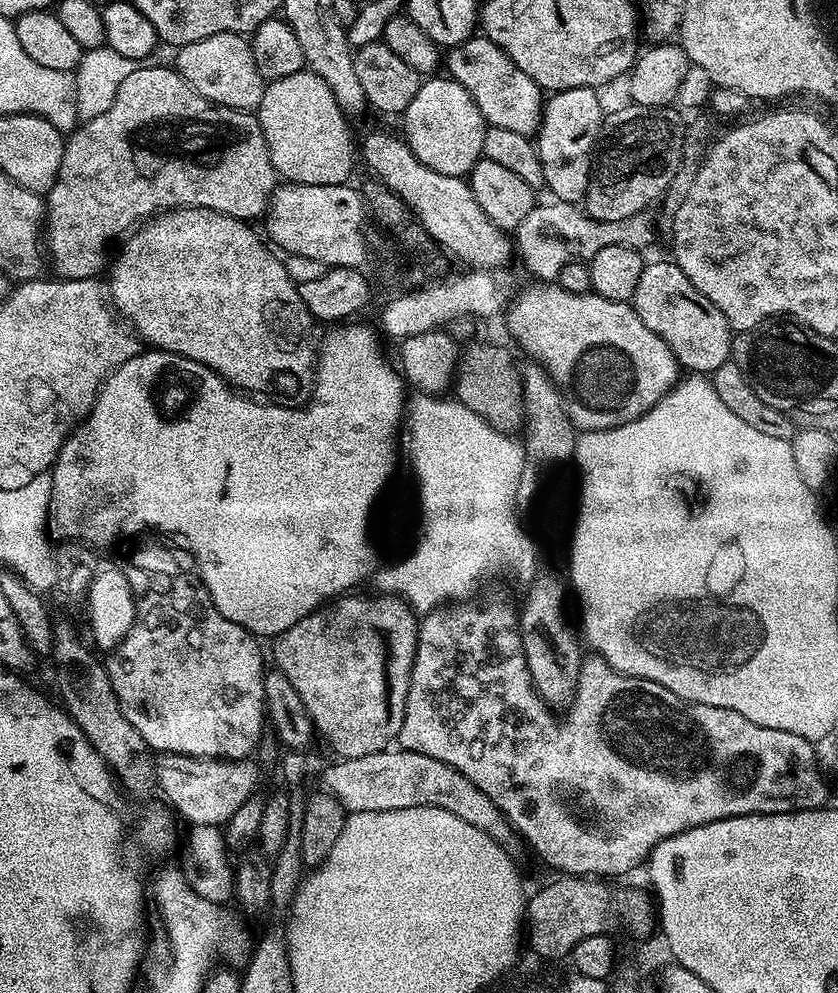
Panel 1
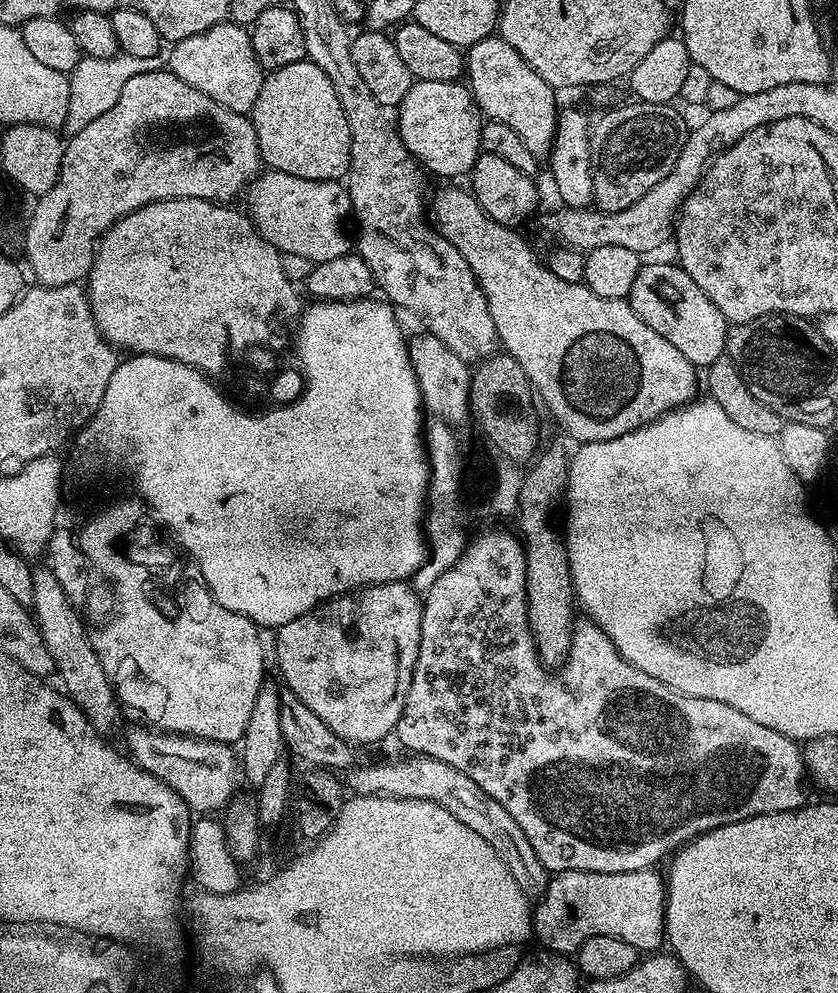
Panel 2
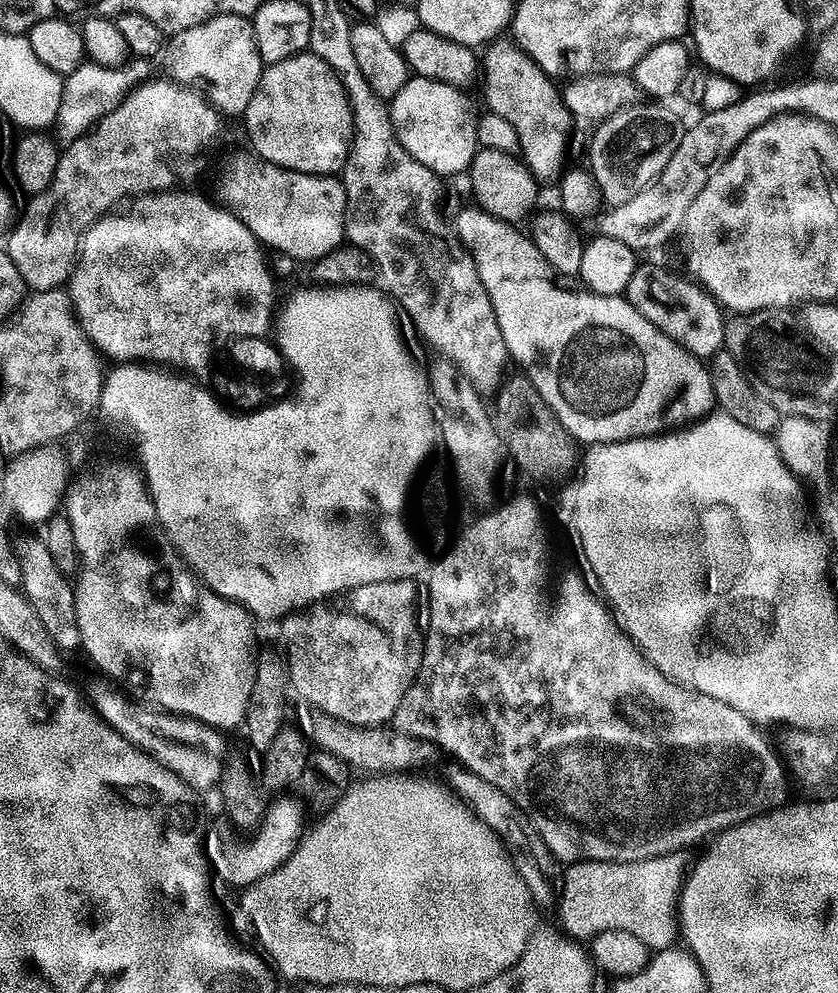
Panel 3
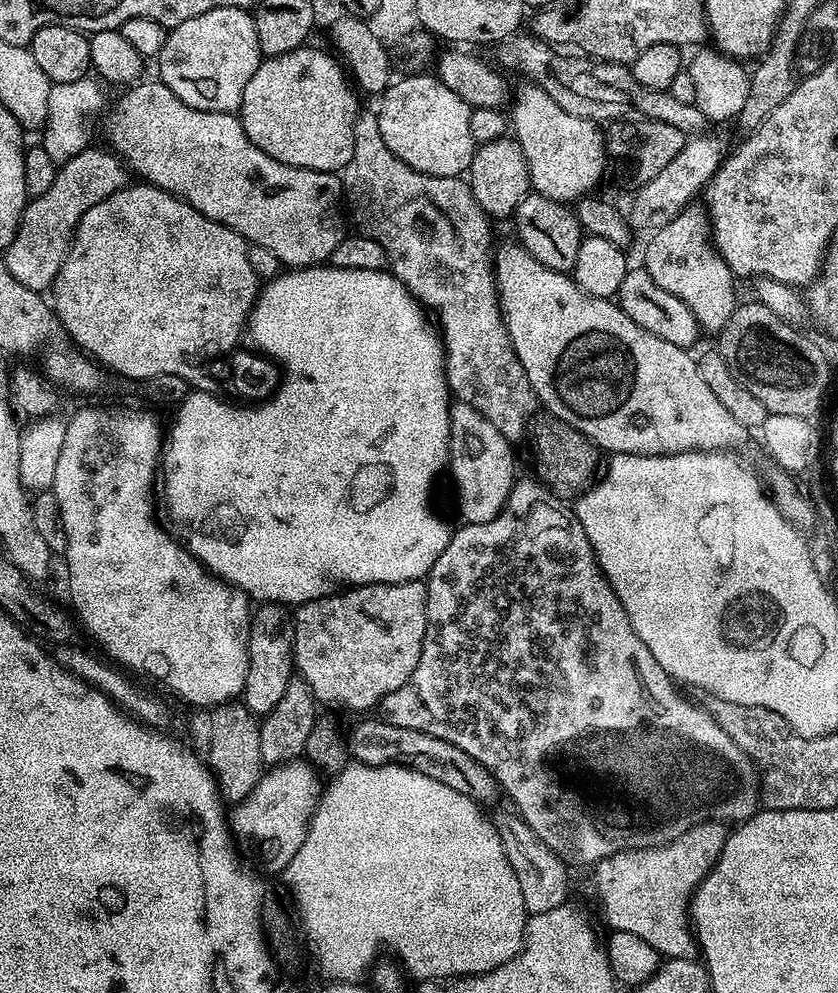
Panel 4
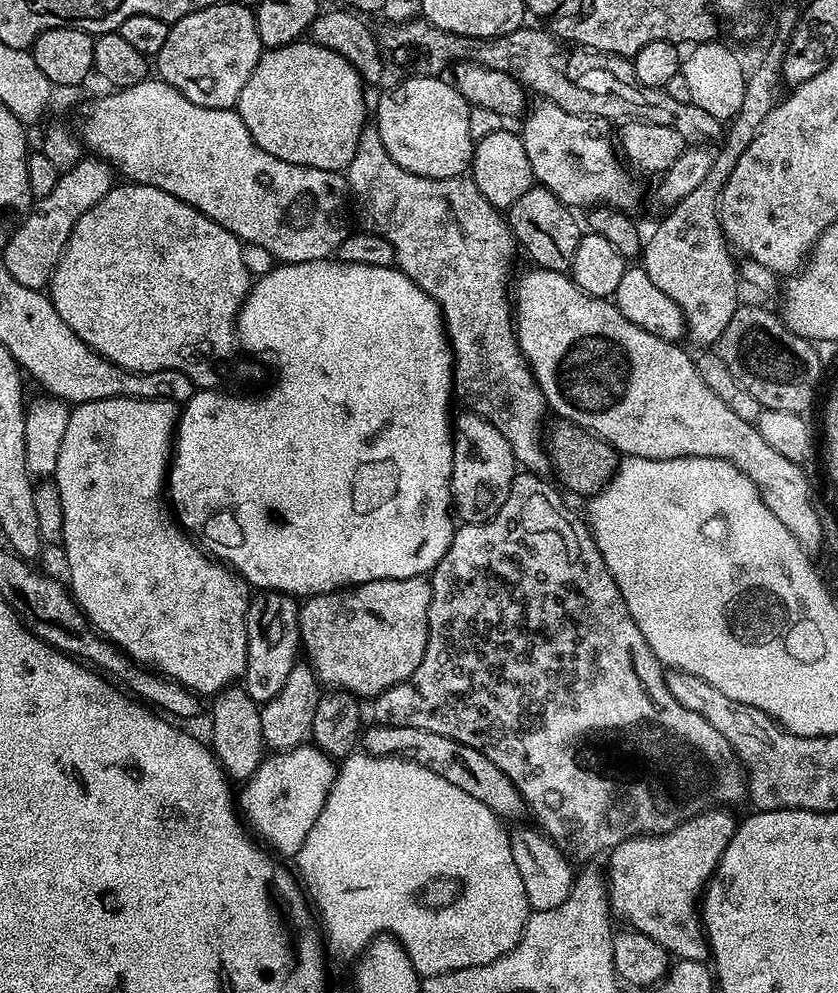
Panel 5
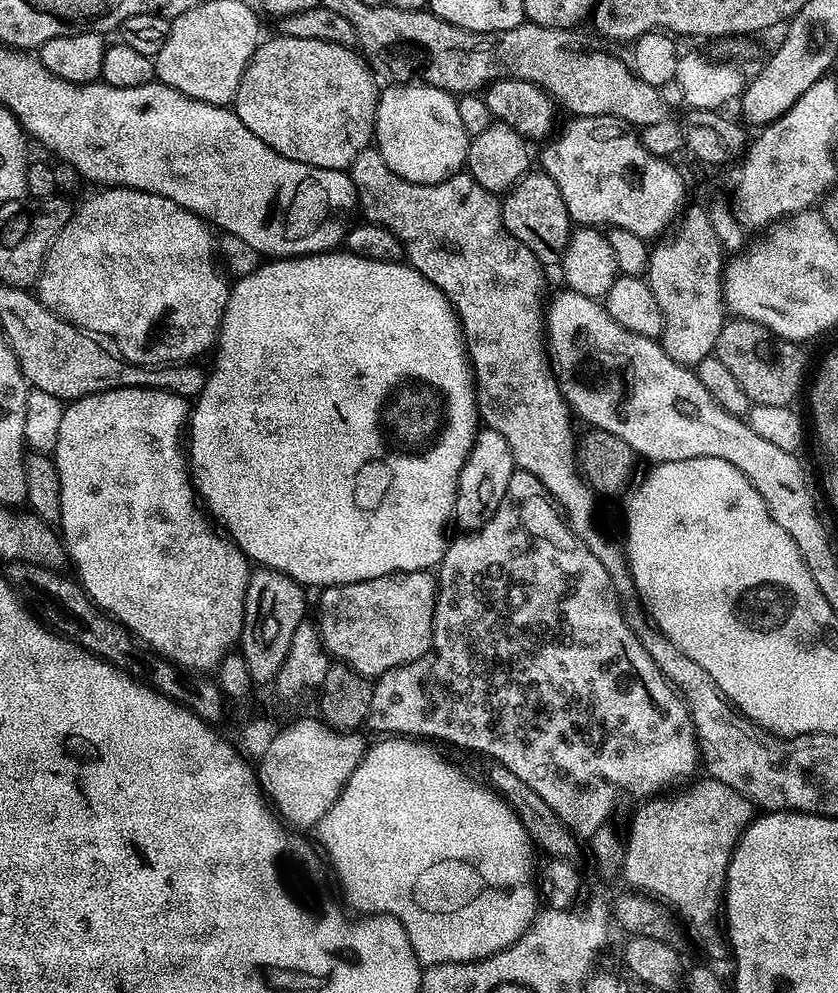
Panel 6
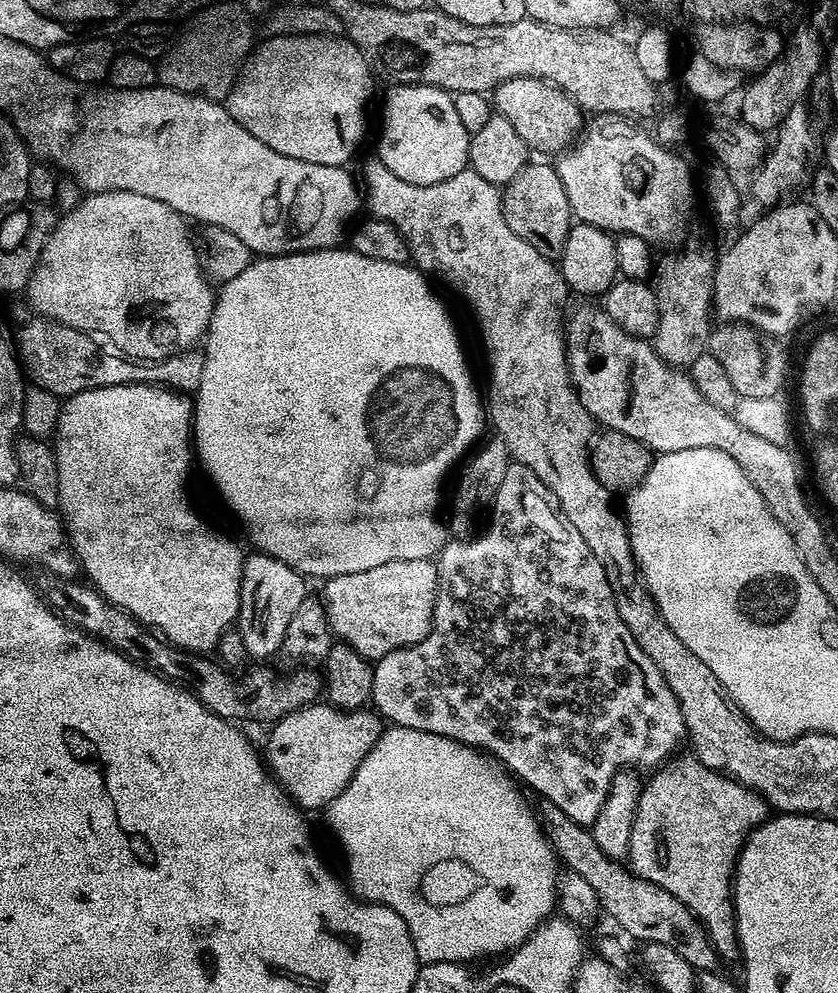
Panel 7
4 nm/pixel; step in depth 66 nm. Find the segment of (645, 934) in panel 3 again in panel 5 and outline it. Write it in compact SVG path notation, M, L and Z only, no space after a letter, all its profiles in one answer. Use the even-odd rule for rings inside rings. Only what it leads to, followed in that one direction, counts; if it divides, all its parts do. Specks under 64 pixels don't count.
M709 810L706 812L699 812L697 816L692 816L684 823L675 828L673 832L666 832L663 834L653 834L650 836L636 836L633 840L622 842L618 847L611 849L608 862L606 861L606 873L608 882L609 901L612 903L611 911L617 917L620 916L625 920L624 924L629 929L636 929L647 937L652 938L658 945L665 948L669 957L676 960L689 960L690 962L705 962L709 959L710 949L708 946L708 937L704 934L704 925L702 923L702 897L705 888L708 886L708 881L716 873L717 868L720 866L720 859L726 850L726 846L730 842L730 838L736 832L736 825L738 823L737 817L732 817L728 810Z

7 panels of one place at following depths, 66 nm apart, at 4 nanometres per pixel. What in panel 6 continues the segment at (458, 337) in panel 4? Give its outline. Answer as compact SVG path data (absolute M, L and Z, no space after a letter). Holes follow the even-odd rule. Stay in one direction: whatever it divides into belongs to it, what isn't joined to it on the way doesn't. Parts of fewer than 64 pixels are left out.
M375 146L363 148L358 158L354 158L350 175L352 185L356 187L359 211L364 211L363 219L370 224L381 224L394 233L404 246L407 263L417 268L430 282L434 282L434 286L438 286L438 290L442 290L445 298L455 307L472 369L479 419L487 427L498 430L502 438L506 438L515 467L521 472L534 474L534 478L546 486L571 524L572 531L592 551L594 558L606 566L617 593L631 593L632 578L628 575L628 564L621 545L611 544L592 521L597 497L578 469L578 446L574 436L572 440L574 416L562 398L553 367L546 357L546 346L542 341L542 300L540 304L545 269L539 258L526 246L522 246L522 242L518 242L510 230L506 230L497 193L488 192L473 176L467 174L457 174L437 184L406 182L406 178L398 178L398 174L386 166L380 149Z

